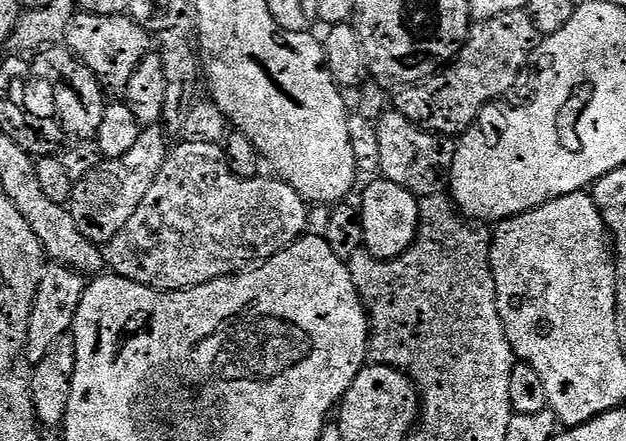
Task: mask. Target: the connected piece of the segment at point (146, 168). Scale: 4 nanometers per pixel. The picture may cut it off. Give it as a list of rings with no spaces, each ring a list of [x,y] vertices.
[[[147,126],[141,130],[130,151],[118,159],[105,158],[96,169],[73,184],[68,208],[82,235],[96,244],[106,245],[130,221],[164,166],[168,154],[166,139],[167,134],[161,126]]]

